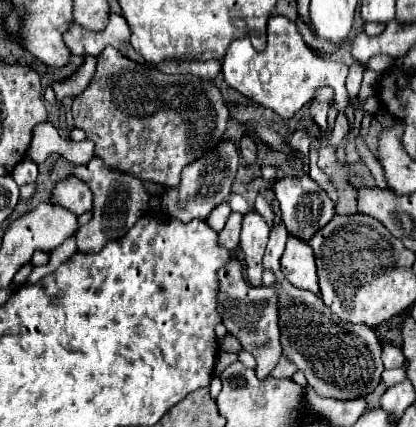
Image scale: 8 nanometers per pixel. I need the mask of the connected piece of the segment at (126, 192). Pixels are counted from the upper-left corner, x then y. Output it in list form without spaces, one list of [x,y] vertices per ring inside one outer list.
[[[92,157],[88,163],[78,167],[74,171],[74,175],[78,179],[84,179],[88,183],[88,187],[92,189],[92,193],[94,193],[92,219],[84,227],[80,227],[78,233],[76,233],[76,241],[78,241],[80,251],[98,251],[108,241],[120,239],[122,235],[126,235],[148,205],[150,193],[142,185],[142,195],[140,195],[140,183],[142,183],[140,179],[136,179],[128,173],[122,173],[116,167],[106,167],[104,161],[98,159],[98,157]]]

